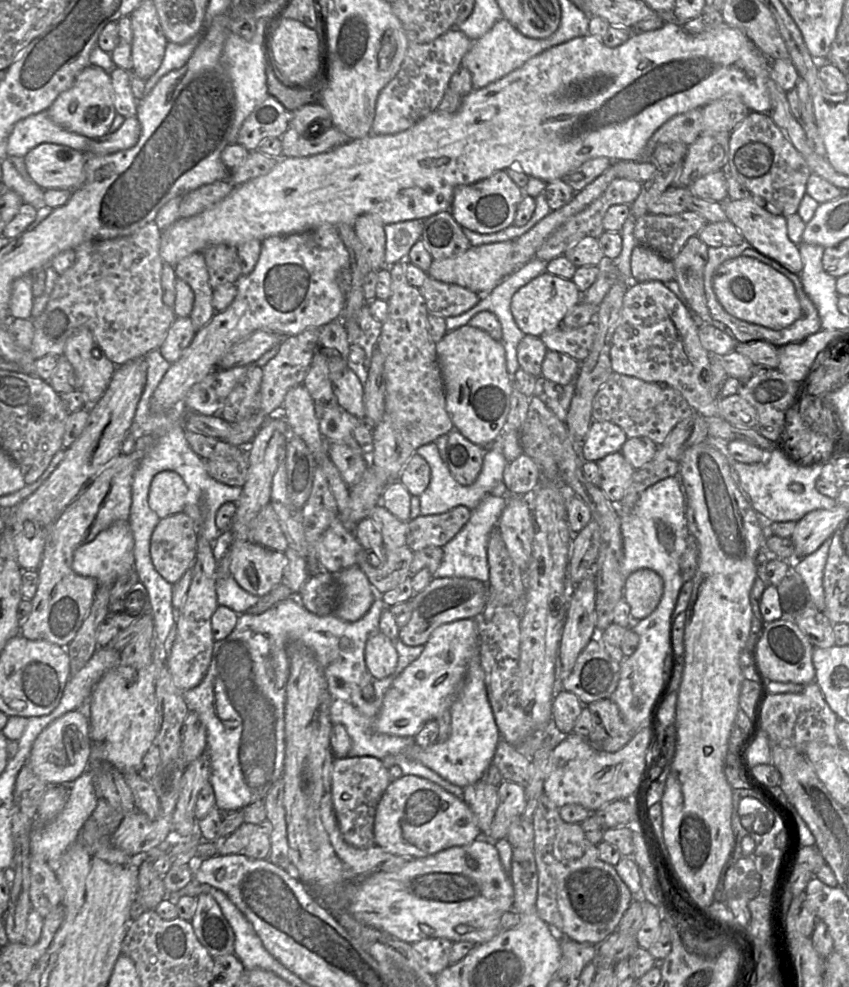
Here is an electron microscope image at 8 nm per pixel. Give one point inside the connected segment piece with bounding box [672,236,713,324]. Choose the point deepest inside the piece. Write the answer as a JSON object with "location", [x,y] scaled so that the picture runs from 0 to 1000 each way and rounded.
{"location":[812,267]}

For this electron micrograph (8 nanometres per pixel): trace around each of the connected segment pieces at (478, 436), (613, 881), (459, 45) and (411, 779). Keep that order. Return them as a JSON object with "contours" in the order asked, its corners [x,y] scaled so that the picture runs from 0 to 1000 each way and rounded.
{"contours":[[[[550,328],[527,336],[514,348],[514,357],[524,393],[525,416],[535,435],[563,452],[578,452],[596,434],[604,395],[591,344],[582,344],[570,334]]],[[[641,803],[635,807],[627,835],[634,884],[634,928],[660,949],[704,959],[727,942],[748,909],[724,878],[706,869],[703,856],[690,849],[684,836],[663,832],[658,819]]],[[[535,27],[510,42],[483,45],[468,76],[446,94],[437,135],[459,137],[473,134],[515,111],[532,76],[543,67],[556,43]]],[[[475,785],[458,794],[443,819],[439,844],[443,857],[482,870],[548,857],[569,848],[557,823],[545,810],[488,785]]]]}

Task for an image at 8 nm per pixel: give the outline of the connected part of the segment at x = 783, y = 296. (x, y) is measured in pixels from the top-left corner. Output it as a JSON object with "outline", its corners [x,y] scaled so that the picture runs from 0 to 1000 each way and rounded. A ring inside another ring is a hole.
{"outline":[[[873,258],[850,266],[841,278],[839,292],[855,316],[881,327],[920,334],[933,329],[945,319],[943,309],[932,284],[885,260]]]}

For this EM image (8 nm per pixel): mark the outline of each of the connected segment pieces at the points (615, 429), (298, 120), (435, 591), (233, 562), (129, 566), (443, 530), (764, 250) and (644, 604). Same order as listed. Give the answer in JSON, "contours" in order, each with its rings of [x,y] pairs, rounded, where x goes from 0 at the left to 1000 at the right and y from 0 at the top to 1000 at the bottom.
{"contours":[[[[698,427],[687,448],[687,465],[704,468],[716,460],[730,458],[739,444],[728,431],[716,427]]],[[[373,103],[342,113],[340,129],[362,141],[371,141],[393,128],[389,113]]],[[[509,586],[506,591],[483,607],[484,626],[470,637],[469,646],[479,655],[501,653],[508,641],[517,634],[542,627],[562,627],[571,616],[575,592],[558,586]]],[[[276,547],[270,556],[270,582],[306,606],[332,590],[337,571],[335,560],[296,548]]],[[[139,527],[119,538],[113,545],[90,556],[85,569],[86,579],[112,587],[117,594],[134,592],[141,585],[159,576],[158,544],[152,527]]],[[[545,512],[512,522],[479,528],[478,551],[486,559],[524,553],[551,529],[555,517]]],[[[887,199],[873,202],[855,202],[850,207],[856,223],[869,232],[876,241],[889,253],[902,260],[914,264],[935,278],[941,278],[946,273],[946,265],[941,256],[941,250],[928,240],[926,220],[913,217],[889,205]]],[[[757,575],[742,582],[735,593],[734,606],[742,614],[744,628],[764,624],[781,602],[781,587],[771,579]]]]}

